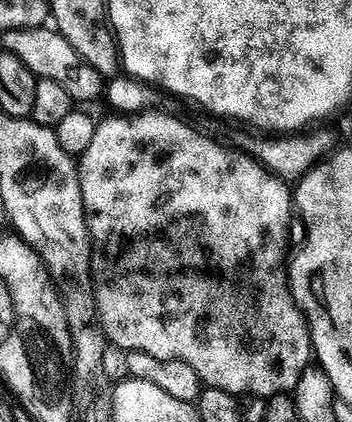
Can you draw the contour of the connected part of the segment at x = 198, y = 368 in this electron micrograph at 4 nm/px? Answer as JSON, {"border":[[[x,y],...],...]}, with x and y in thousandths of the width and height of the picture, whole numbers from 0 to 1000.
{"border":[[[210,258],[199,268],[188,268],[188,277],[176,287],[165,287],[165,296],[153,308],[165,325],[165,344],[176,344],[176,353],[188,353],[193,367],[222,372],[227,464],[233,467],[233,486],[239,488],[250,559],[261,566],[261,628],[267,635],[267,678],[273,685],[273,730],[278,732],[278,751],[284,754],[284,768],[295,782],[298,803],[307,806],[315,820],[341,822],[358,834],[401,832],[403,836],[426,836],[426,846],[528,855],[528,865],[545,867],[545,872],[551,872],[551,884],[563,884],[568,905],[580,917],[642,922],[642,931],[665,931],[668,936],[736,936],[741,941],[770,941],[776,936],[838,929],[847,903],[858,893],[864,877],[878,870],[892,834],[886,829],[886,801],[875,787],[875,763],[864,756],[864,744],[852,737],[849,720],[841,718],[830,701],[827,682],[818,680],[818,635],[813,630],[813,616],[824,604],[824,592],[818,595],[818,536],[830,528],[830,509],[835,519],[832,445],[821,441],[810,427],[790,422],[776,405],[764,405],[724,367],[707,363],[702,355],[693,355],[696,360],[668,358],[659,348],[634,348],[619,332],[599,329],[597,322],[577,320],[568,310],[554,310],[540,294],[520,291],[506,275],[474,273],[466,258],[412,258],[384,268],[318,268],[310,270],[310,282],[290,284],[264,310],[261,282],[239,263],[247,261]]]}

